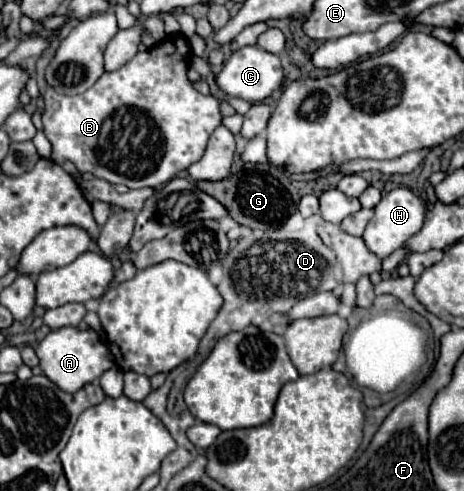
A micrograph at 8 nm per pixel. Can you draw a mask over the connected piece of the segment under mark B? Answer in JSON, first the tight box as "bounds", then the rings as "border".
{"bounds":[43,35,221,189],"border":[[[167,35],[157,47],[137,53],[127,65],[113,73],[103,73],[97,83],[83,95],[57,95],[51,87],[43,93],[43,133],[53,145],[51,159],[55,163],[71,161],[81,173],[89,171],[109,183],[123,183],[129,189],[159,187],[173,179],[179,171],[199,161],[211,133],[221,125],[219,103],[215,97],[201,95],[191,87],[187,69],[191,47],[185,35]]]}

